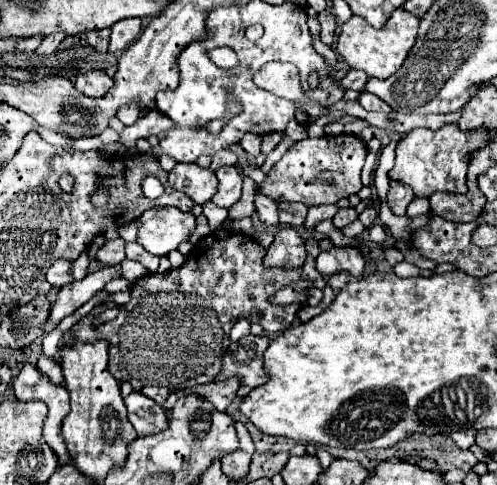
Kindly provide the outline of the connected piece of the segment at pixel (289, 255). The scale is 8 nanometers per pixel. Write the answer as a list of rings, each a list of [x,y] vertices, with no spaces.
[[[284,226],[278,228],[274,242],[270,244],[266,256],[264,256],[264,266],[266,268],[296,268],[302,266],[306,260],[306,250],[304,250],[304,240],[296,232],[296,228]]]

